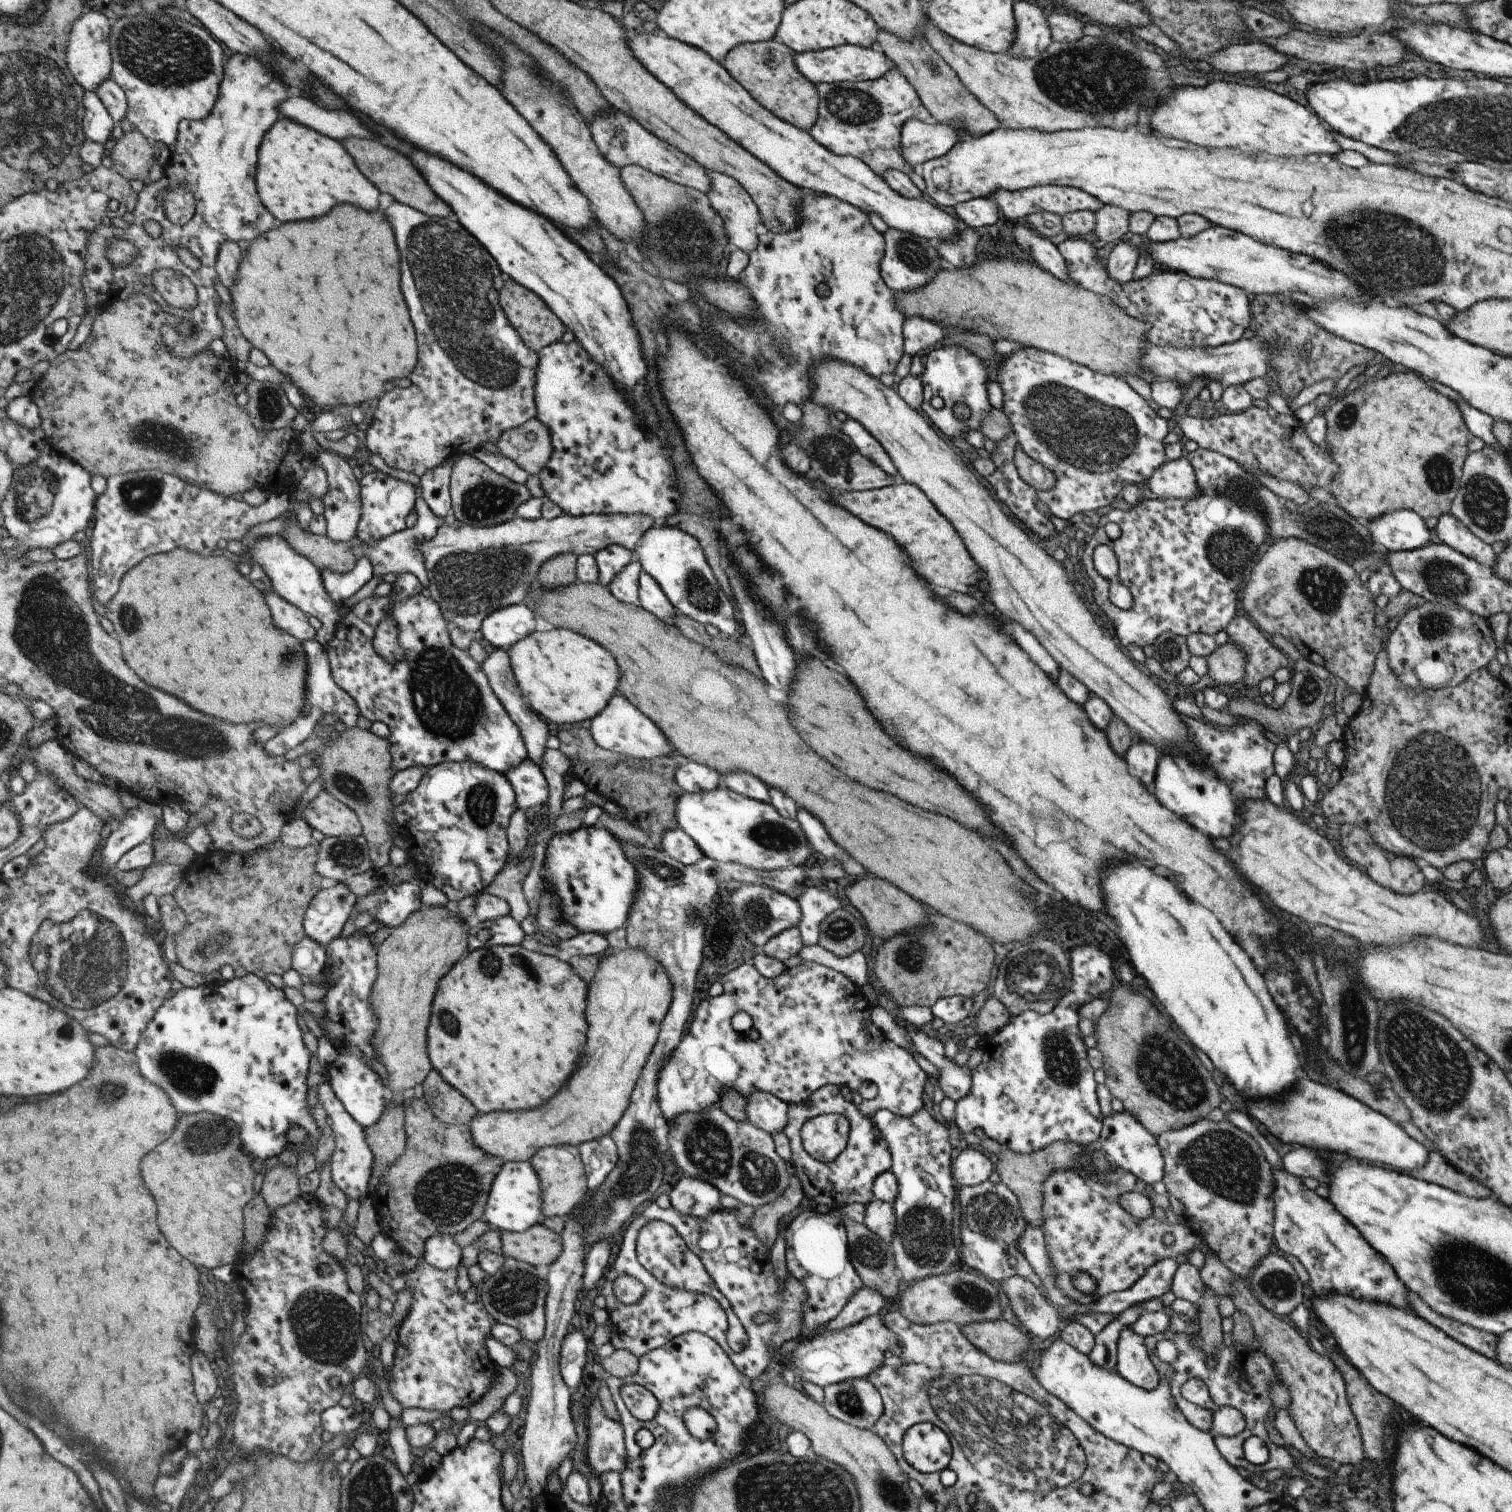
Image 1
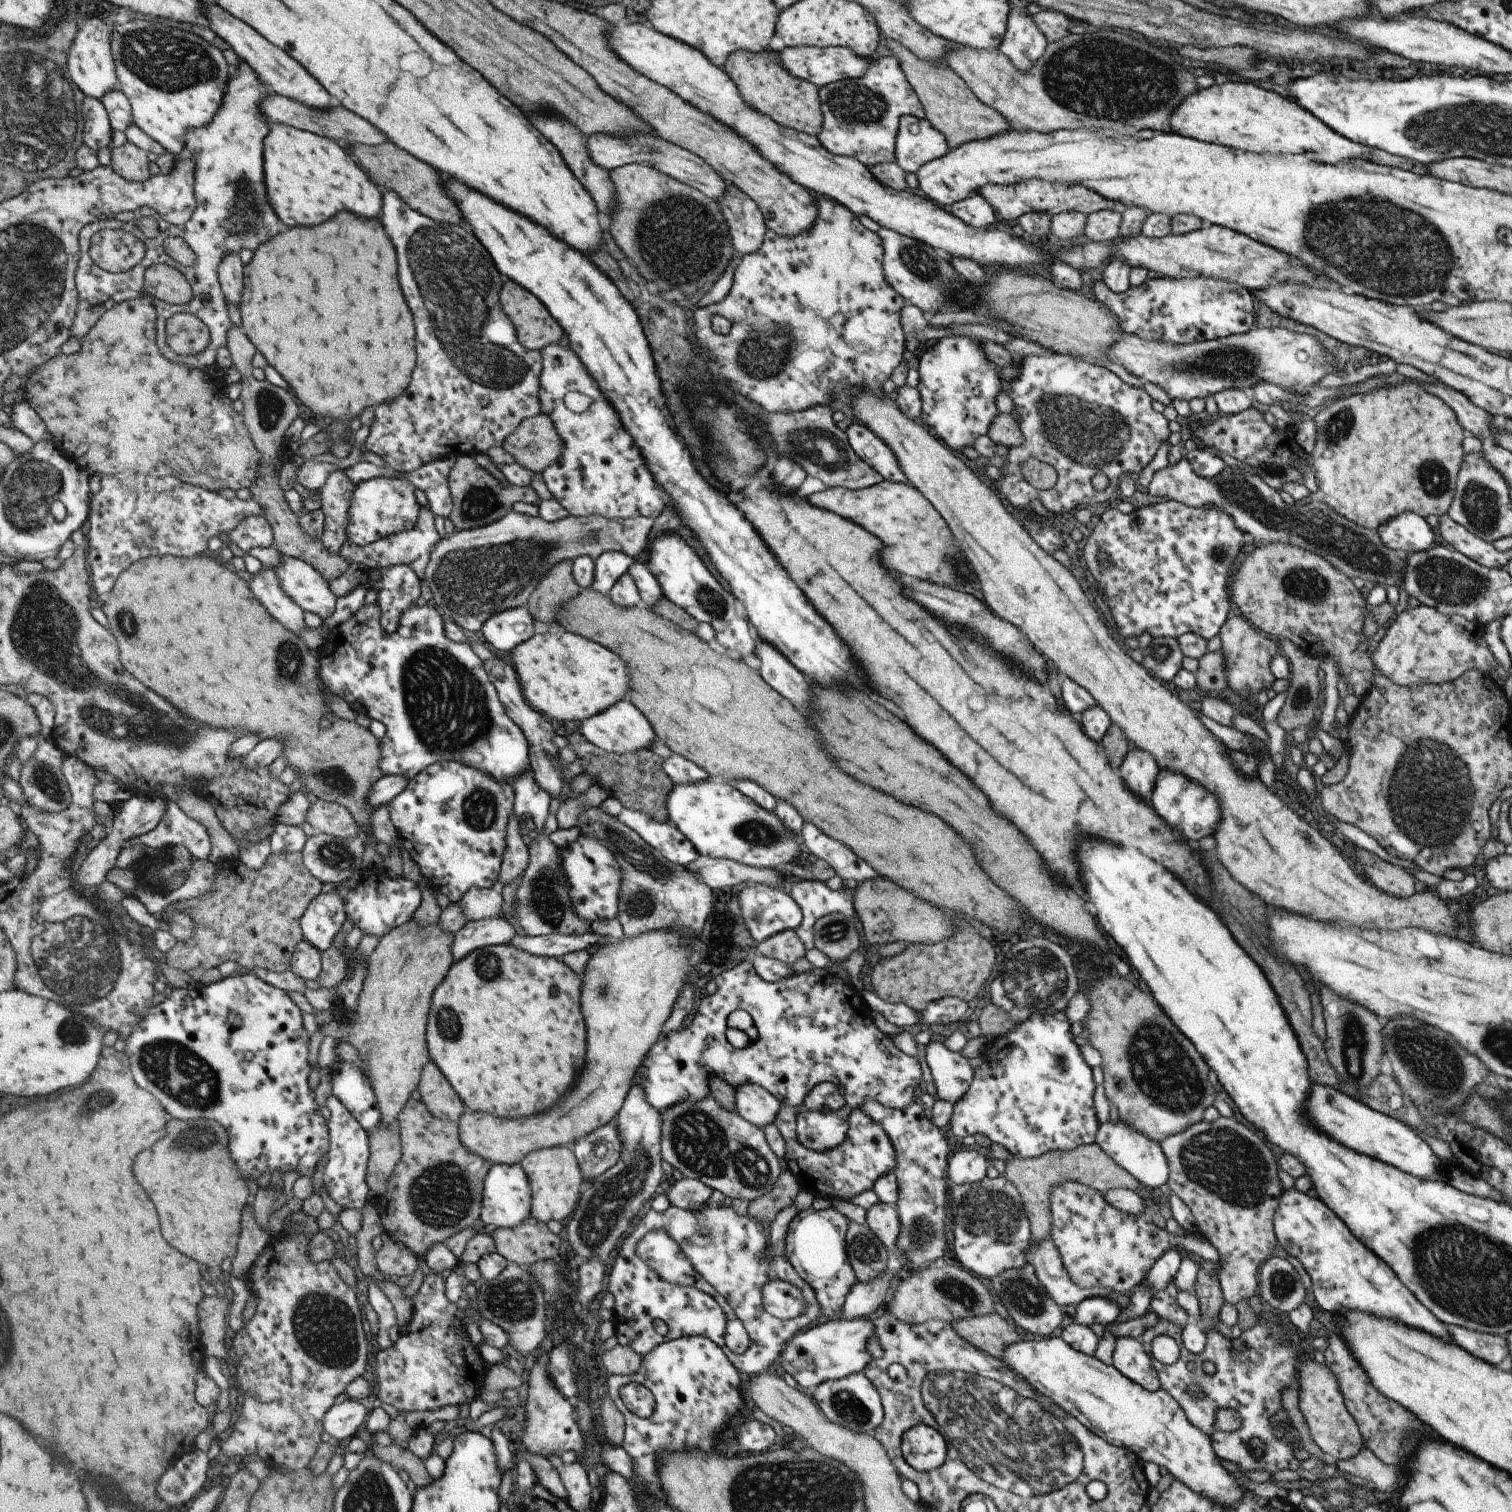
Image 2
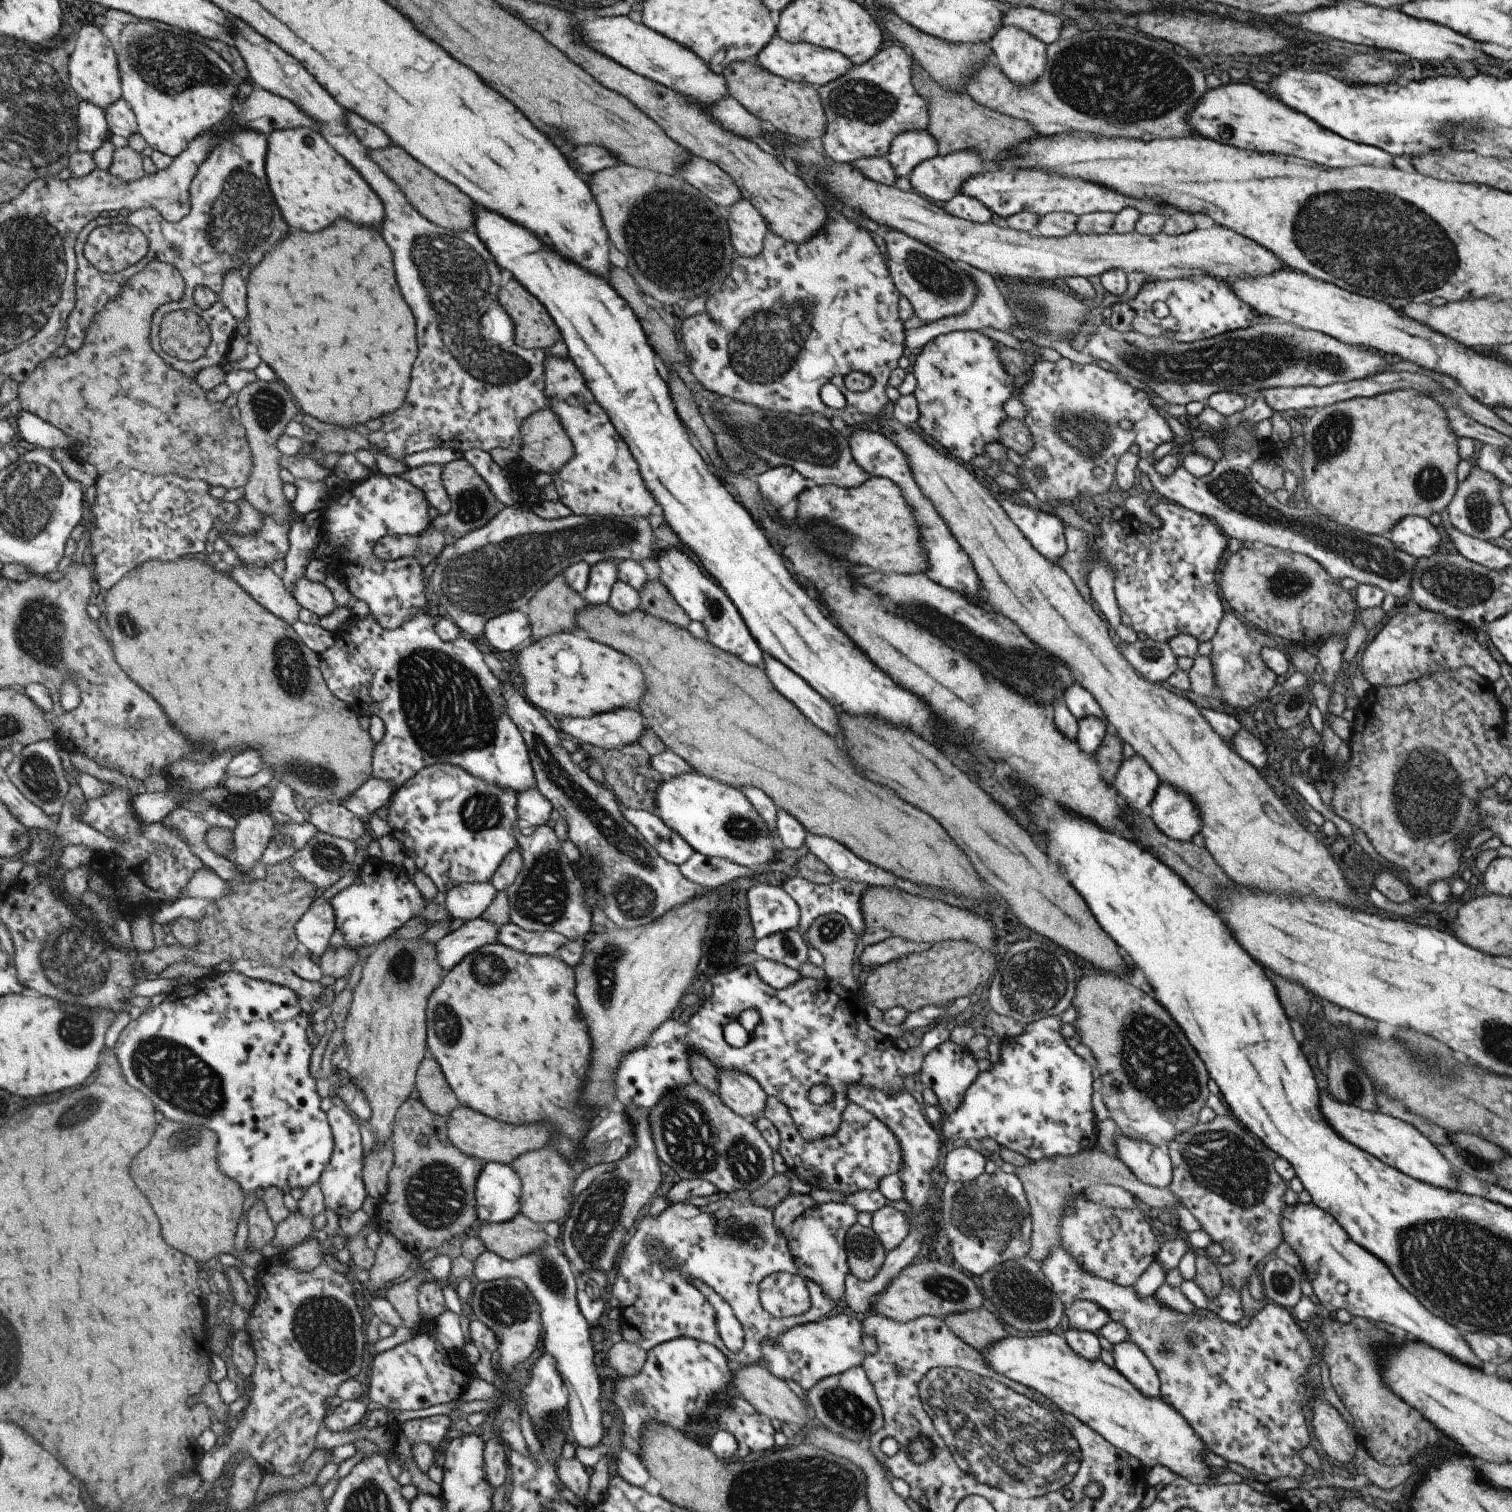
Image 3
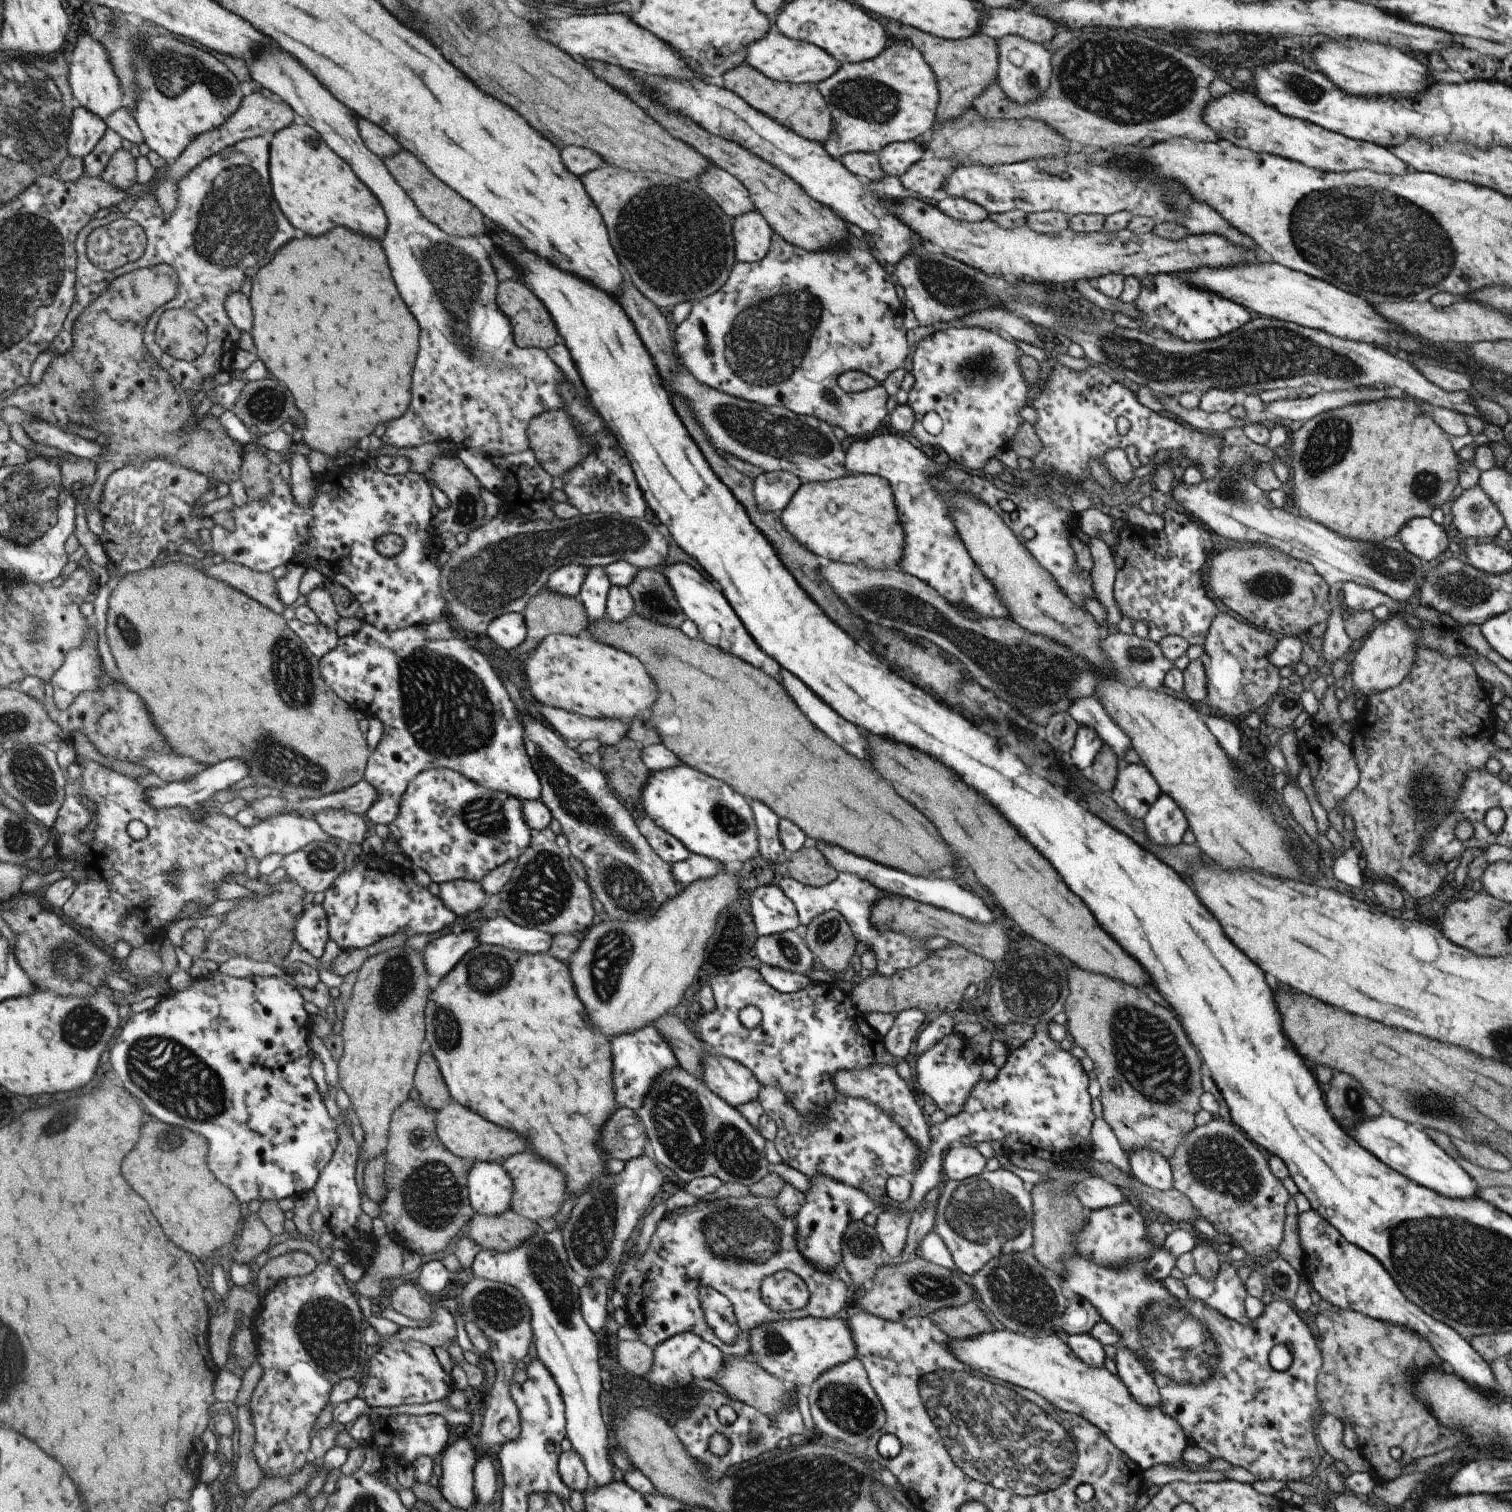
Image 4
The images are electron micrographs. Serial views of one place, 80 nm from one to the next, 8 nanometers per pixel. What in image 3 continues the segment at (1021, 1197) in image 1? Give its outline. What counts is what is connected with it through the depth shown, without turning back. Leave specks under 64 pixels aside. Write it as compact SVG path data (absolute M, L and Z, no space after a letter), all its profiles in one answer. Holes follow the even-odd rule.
M1096 1146L1069 1156L1055 1155L1037 1161L1030 1161L1025 1166L1015 1167L1015 1177L1021 1182L1024 1196L1028 1205L1028 1216L1032 1225L1030 1244L1027 1256L1036 1262L1043 1262L1047 1254L1051 1254L1053 1246L1059 1247L1059 1220L1065 1212L1065 1206L1069 1206L1079 1192L1092 1184L1105 1184L1123 1188L1129 1194L1135 1196L1140 1206L1145 1209L1159 1208L1174 1215L1174 1211L1181 1200L1171 1190L1154 1188L1139 1182L1129 1171L1129 1168L1116 1157L1109 1155Z

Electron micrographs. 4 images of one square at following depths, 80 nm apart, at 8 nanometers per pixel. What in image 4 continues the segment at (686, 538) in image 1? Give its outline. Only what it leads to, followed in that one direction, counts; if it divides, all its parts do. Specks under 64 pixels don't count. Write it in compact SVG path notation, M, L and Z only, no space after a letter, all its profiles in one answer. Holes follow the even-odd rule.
M683 562L666 565L660 568L662 574L667 578L669 586L672 589L672 595L675 596L683 615L695 624L699 639L727 654L731 654L743 662L751 664L754 668L759 668L762 672L767 672L769 676L777 678L777 662L767 658L767 654L761 652L761 648L751 639L747 630L739 622L739 618L723 597L719 588L703 578L695 568Z

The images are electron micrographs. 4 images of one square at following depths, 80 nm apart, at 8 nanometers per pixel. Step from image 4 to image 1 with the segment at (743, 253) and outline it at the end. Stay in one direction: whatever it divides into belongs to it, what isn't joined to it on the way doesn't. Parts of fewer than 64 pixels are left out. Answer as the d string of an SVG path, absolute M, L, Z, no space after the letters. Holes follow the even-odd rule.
M707 171L707 176L711 178L711 188L707 190L707 199L711 208L719 214L719 218L723 222L723 228L731 248L736 248L742 252L749 253L755 250L758 244L758 236L761 233L759 212L753 200L747 195L747 192L740 188L735 180L717 172Z

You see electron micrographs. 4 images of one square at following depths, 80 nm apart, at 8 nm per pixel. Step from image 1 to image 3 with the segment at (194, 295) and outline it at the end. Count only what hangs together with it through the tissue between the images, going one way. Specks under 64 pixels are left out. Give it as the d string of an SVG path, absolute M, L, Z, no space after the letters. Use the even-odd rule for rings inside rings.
M155 261L147 265L147 268L144 268L124 285L120 296L109 301L107 306L96 317L94 323L87 330L82 349L70 351L68 355L63 356L61 359L51 358L42 363L30 379L20 384L21 392L19 392L19 397L16 400L20 402L21 409L39 416L42 420L53 424L54 428L63 430L69 438L73 438L77 442L75 444L77 450L73 450L72 453L81 456L83 460L95 466L101 475L106 475L107 472L114 472L115 470L124 470L125 468L141 470L141 472L149 472L150 474L170 474L175 472L185 476L185 478L189 478L189 480L205 480L209 482L211 487L220 486L226 490L231 490L231 488L241 490L241 488L246 487L247 482L250 480L251 472L253 472L253 452L251 452L250 442L247 440L246 429L243 428L240 419L231 418L231 408L225 402L209 402L207 400L207 390L198 384L196 378L185 376L185 374L167 364L151 344L151 332L156 310L161 305L180 301L185 296L185 293L186 280L176 266L163 261Z

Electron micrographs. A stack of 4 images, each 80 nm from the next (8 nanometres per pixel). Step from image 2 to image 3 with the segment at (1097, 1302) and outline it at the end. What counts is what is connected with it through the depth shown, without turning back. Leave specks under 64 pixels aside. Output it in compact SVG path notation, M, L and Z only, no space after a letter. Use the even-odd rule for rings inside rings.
M1076 1299L1071 1302L1071 1306L1064 1310L1068 1323L1067 1329L1083 1330L1095 1333L1105 1322L1110 1322L1107 1312L1099 1308L1095 1302L1089 1302L1085 1299Z

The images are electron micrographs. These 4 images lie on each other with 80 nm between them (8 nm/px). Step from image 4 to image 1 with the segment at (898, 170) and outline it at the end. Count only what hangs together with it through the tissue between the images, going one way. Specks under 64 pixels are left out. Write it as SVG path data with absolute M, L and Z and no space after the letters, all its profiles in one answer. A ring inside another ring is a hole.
M905 120L899 136L901 158L914 171L927 160L939 158L958 142L959 124Z

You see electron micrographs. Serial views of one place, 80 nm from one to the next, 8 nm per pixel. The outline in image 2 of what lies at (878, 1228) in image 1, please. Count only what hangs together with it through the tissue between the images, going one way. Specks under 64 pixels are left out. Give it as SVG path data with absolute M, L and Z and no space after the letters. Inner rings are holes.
M881 1203L873 1204L866 1212L866 1226L875 1234L875 1237L887 1250L895 1248L899 1236L899 1214L895 1206Z

